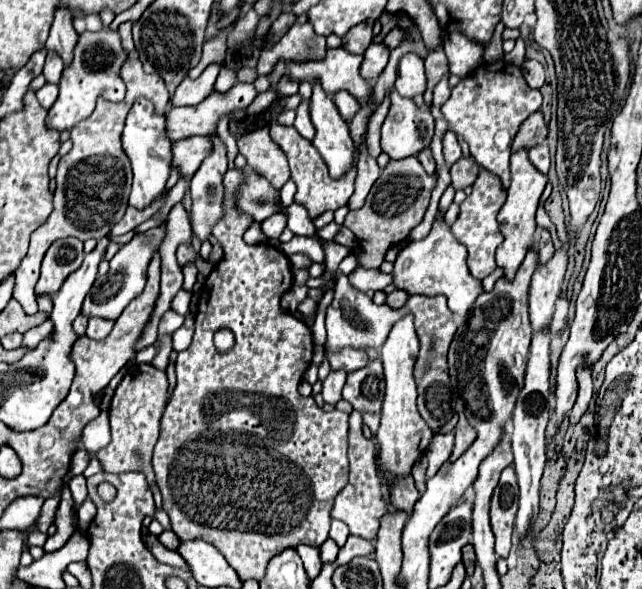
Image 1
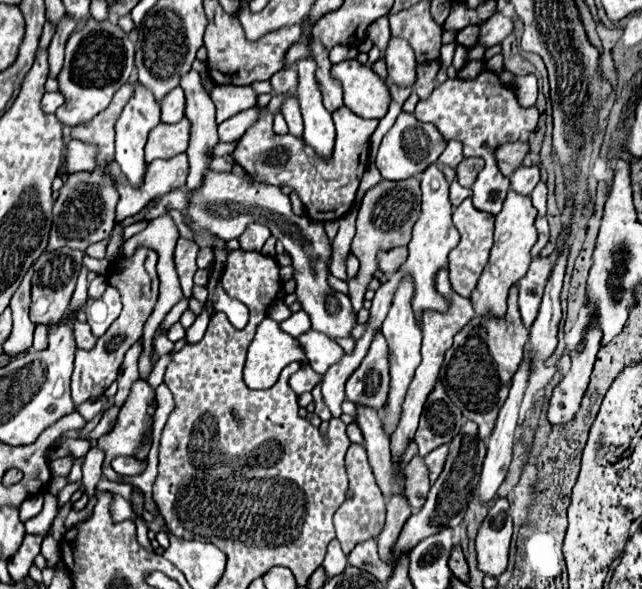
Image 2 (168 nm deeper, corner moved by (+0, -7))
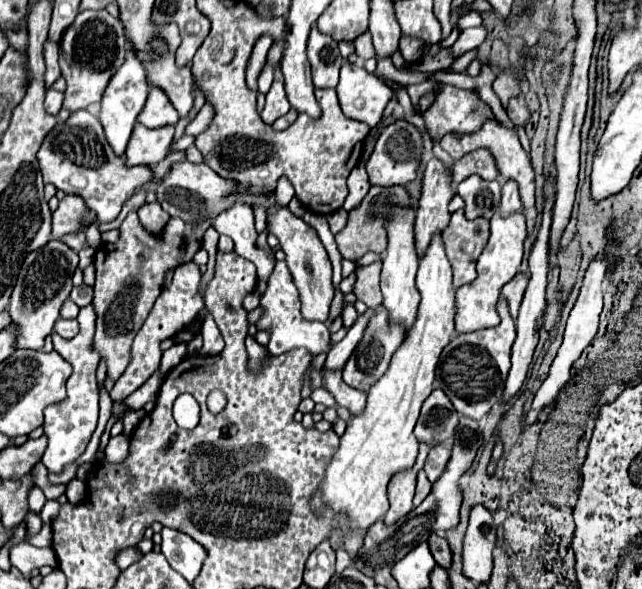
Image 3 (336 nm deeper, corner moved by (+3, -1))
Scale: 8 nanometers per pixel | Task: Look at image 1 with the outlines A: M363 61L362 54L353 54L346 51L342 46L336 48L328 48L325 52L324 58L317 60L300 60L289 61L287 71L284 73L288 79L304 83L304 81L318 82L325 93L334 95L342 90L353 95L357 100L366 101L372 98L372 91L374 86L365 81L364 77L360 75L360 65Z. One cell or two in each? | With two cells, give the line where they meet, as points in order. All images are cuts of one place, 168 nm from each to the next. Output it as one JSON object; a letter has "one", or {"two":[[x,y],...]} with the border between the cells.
{"A":"one"}

